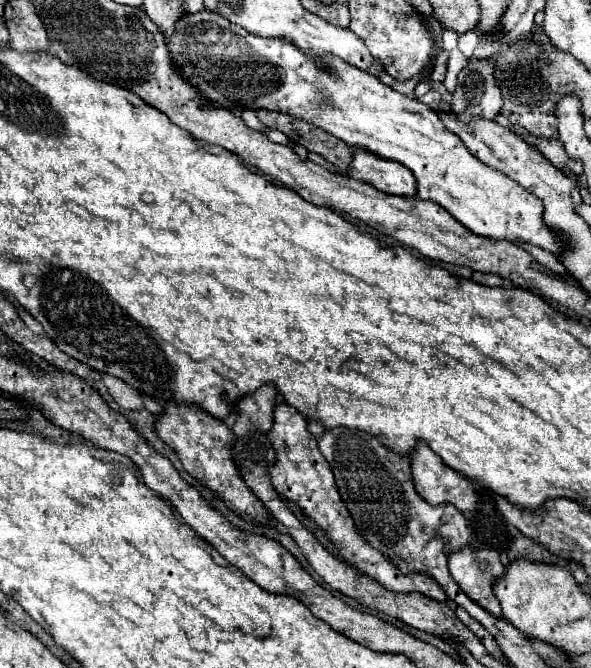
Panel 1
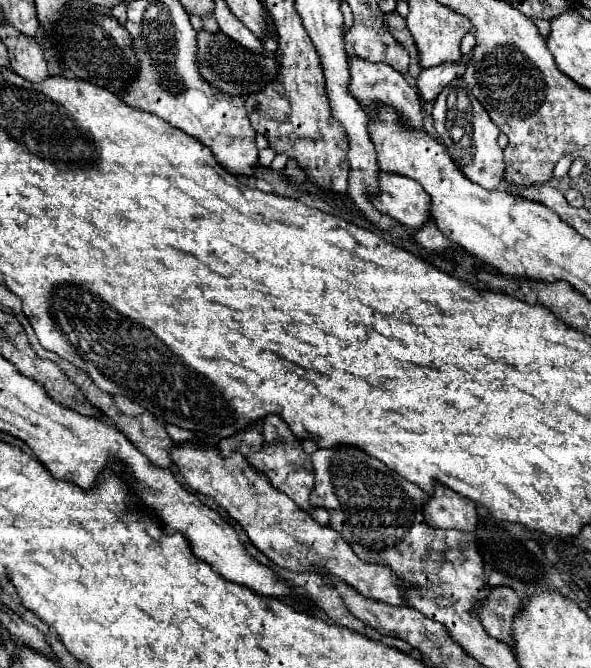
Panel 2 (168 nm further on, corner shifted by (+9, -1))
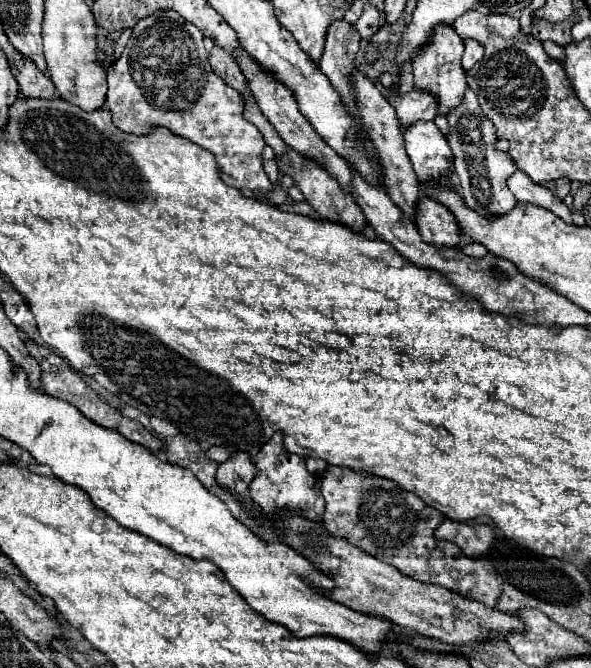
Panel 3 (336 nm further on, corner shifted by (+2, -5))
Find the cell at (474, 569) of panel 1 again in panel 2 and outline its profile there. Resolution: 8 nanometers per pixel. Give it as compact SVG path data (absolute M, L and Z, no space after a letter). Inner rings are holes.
M491 588L491 594L487 594L487 602L483 604L483 626L489 630L493 638L499 642L505 642L509 648L513 648L513 620L523 608L521 598L511 588Z

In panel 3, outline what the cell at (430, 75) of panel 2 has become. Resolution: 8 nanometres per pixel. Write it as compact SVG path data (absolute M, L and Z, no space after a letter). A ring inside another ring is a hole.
M380 86L380 90L382 90L382 94L386 94L386 98L396 108L396 114L398 114L402 126L414 124L416 120L434 120L436 112L438 112L438 98L434 98L432 94L426 94L426 90L412 88L406 94L394 92L386 86Z

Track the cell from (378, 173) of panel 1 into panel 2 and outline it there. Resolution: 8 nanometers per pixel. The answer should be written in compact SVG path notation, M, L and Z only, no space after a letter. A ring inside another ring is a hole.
M381 172L379 180L381 192L373 198L373 204L381 212L413 230L419 230L431 218L431 198L415 180L387 172Z

